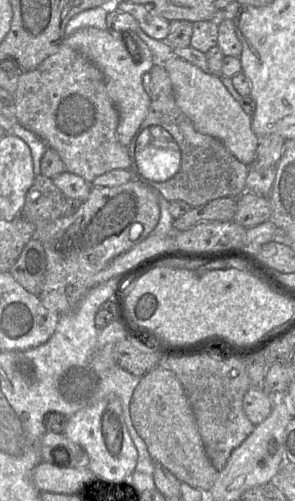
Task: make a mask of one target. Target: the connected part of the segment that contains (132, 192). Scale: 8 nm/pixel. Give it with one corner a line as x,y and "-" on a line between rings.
132,181
114,187
92,187
89,196
85,199
80,208
73,215
62,216
46,225
36,225
35,232
32,238
37,238
43,245
46,255
46,271
45,279
41,292
38,297
45,308
54,311
59,315
70,313
76,309
80,301
84,298
87,292
93,288
94,276
101,271
112,259
116,256
128,251
136,244
144,240
156,227
160,218
160,206
158,203
158,194
160,192
152,186
149,186
141,181

